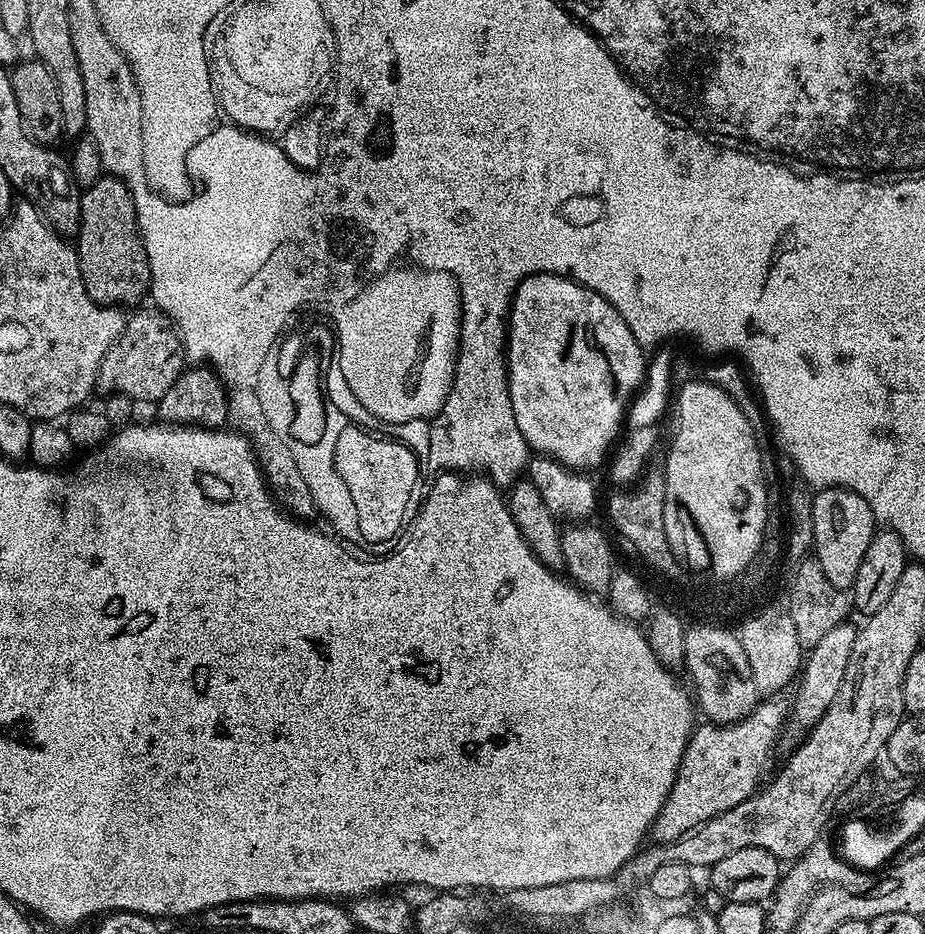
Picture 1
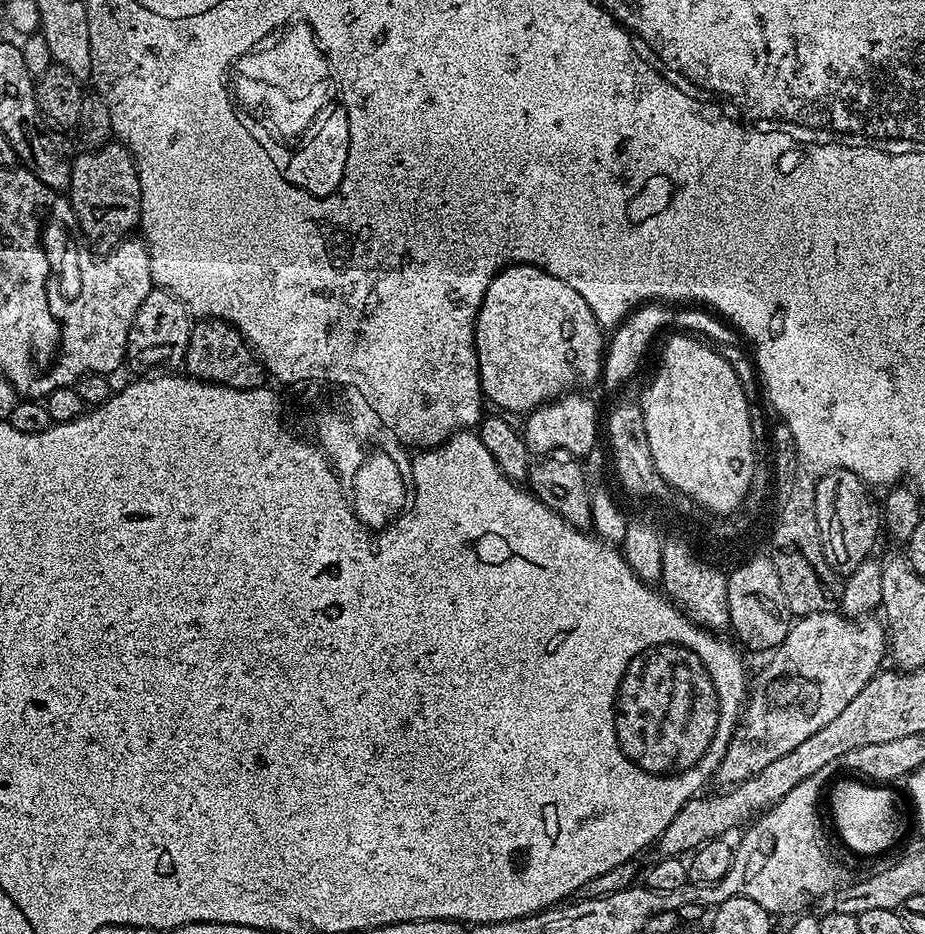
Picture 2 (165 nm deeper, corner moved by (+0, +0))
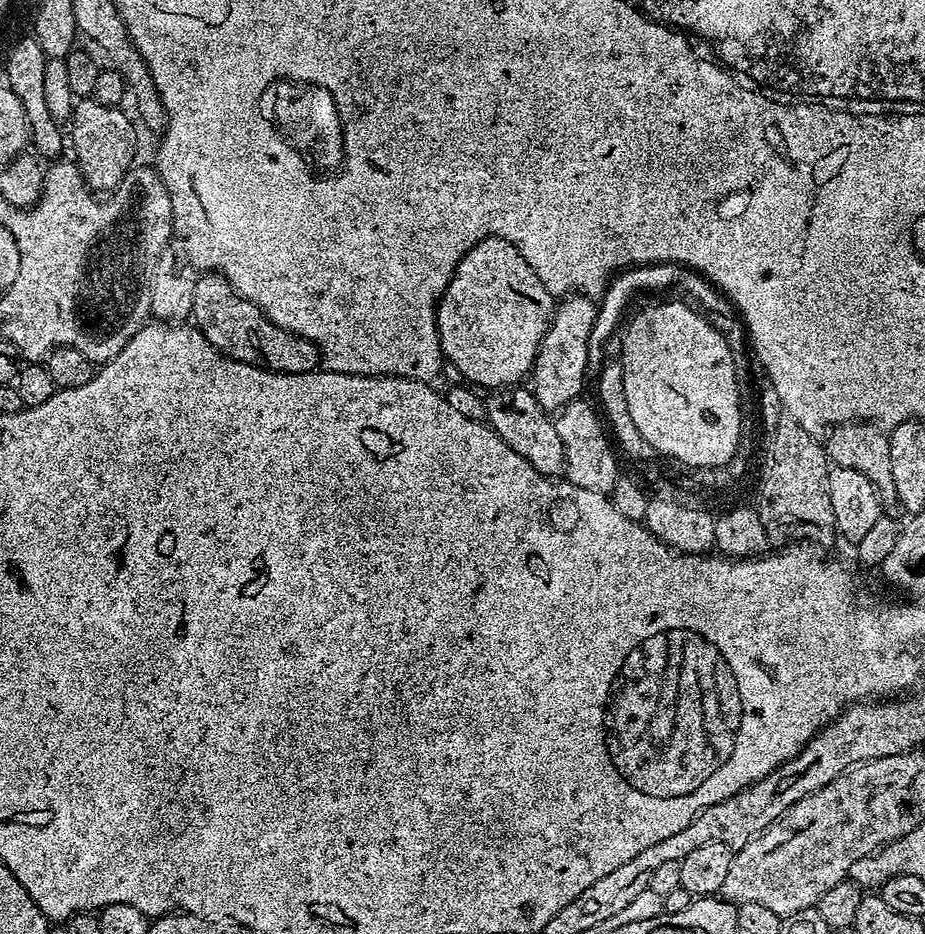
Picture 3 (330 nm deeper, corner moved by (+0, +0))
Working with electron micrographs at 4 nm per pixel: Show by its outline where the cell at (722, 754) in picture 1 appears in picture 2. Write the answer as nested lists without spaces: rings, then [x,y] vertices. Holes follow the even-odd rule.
[[[839,611],[819,612],[818,614],[801,616],[789,627],[784,643],[767,657],[767,659],[769,658],[768,665],[757,674],[757,684],[753,688],[751,685],[750,691],[747,693],[740,719],[735,730],[732,731],[730,744],[726,746],[726,754],[716,768],[714,775],[717,781],[721,780],[721,785],[741,784],[742,781],[749,780],[754,774],[766,770],[766,766],[770,766],[770,762],[778,762],[778,758],[782,758],[782,754],[790,754],[790,750],[802,746],[802,742],[806,742],[806,738],[810,738],[810,734],[818,734],[818,730],[822,730],[822,726],[830,726],[830,722],[834,722],[834,718],[838,718],[838,714],[842,714],[842,710],[846,710],[846,706],[850,706],[850,702],[854,702],[854,698],[858,698],[860,691],[876,677],[877,672],[881,671],[883,664],[880,663],[886,660],[885,625],[879,619],[876,619],[877,621],[872,619],[876,618],[853,618],[841,614]]]

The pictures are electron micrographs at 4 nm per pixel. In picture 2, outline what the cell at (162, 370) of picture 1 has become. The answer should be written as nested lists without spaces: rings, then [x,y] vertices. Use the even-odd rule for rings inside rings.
[[[153,287],[150,294],[146,294],[146,302],[138,306],[138,314],[134,314],[134,322],[128,331],[128,355],[127,363],[133,364],[136,368],[148,368],[144,370],[156,370],[159,364],[169,364],[169,369],[176,370],[184,363],[186,346],[190,342],[194,317],[183,302],[174,294],[170,294],[165,288]]]

